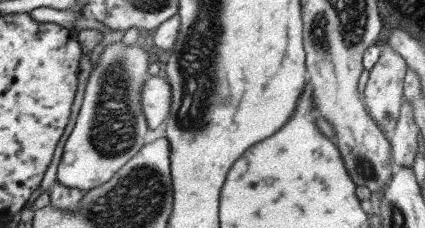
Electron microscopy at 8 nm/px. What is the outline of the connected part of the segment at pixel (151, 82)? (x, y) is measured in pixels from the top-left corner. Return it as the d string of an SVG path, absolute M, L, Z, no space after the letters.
M148 76L141 87L139 102L148 131L160 127L169 112L171 91L166 79Z

